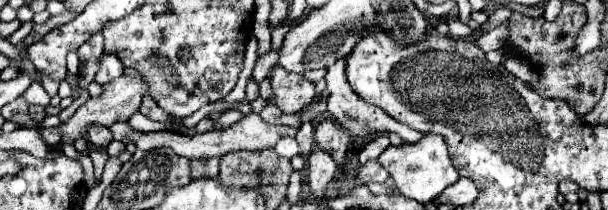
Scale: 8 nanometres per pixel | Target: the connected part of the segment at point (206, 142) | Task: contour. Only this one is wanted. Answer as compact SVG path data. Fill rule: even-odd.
M247 114L243 120L239 120L237 124L233 124L229 128L225 128L225 130L211 130L211 132L195 134L193 138L191 136L185 136L185 134L179 134L179 132L169 132L169 130L143 133L133 130L127 122L113 124L109 130L113 132L113 138L119 140L119 142L123 142L123 144L135 144L141 150L155 150L155 148L167 146L167 148L171 148L179 156L197 158L197 160L203 160L203 158L219 158L223 154L235 152L235 150L265 150L265 148L273 148L275 142L281 136L295 136L295 132L297 132L295 128L279 130L279 126L265 122L259 114Z

